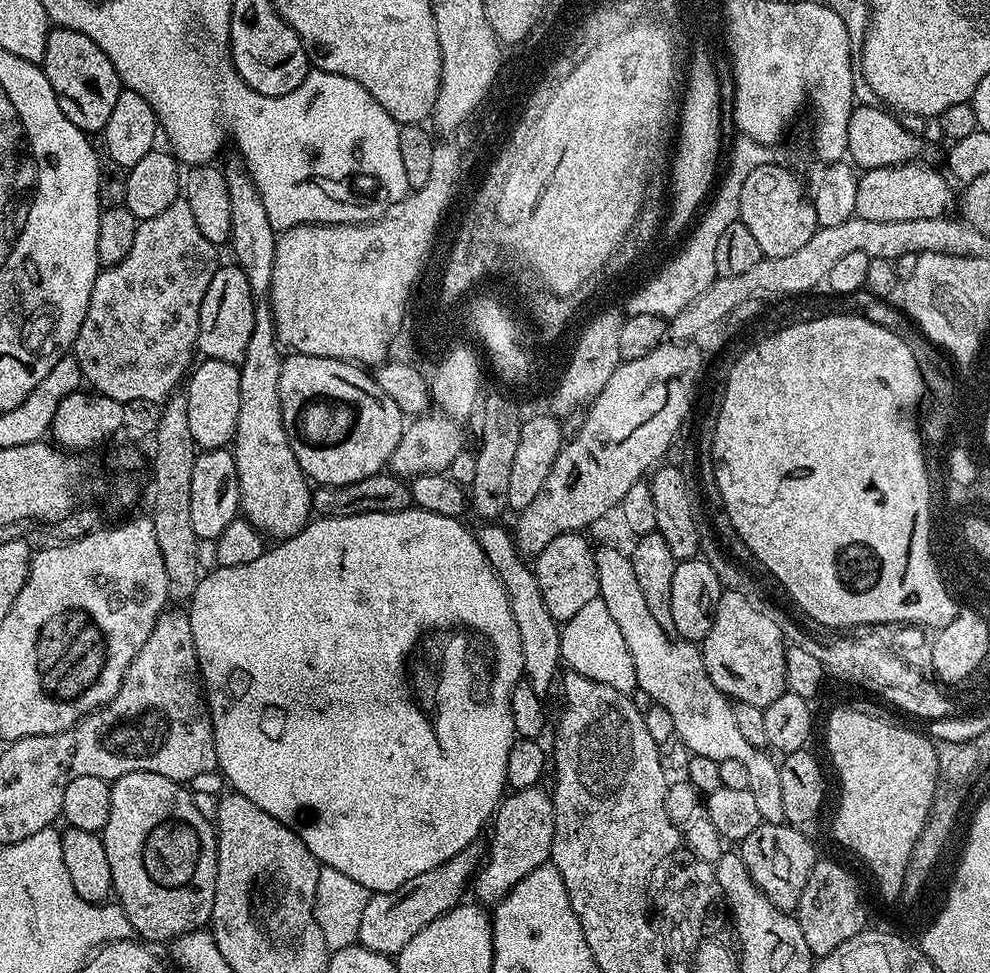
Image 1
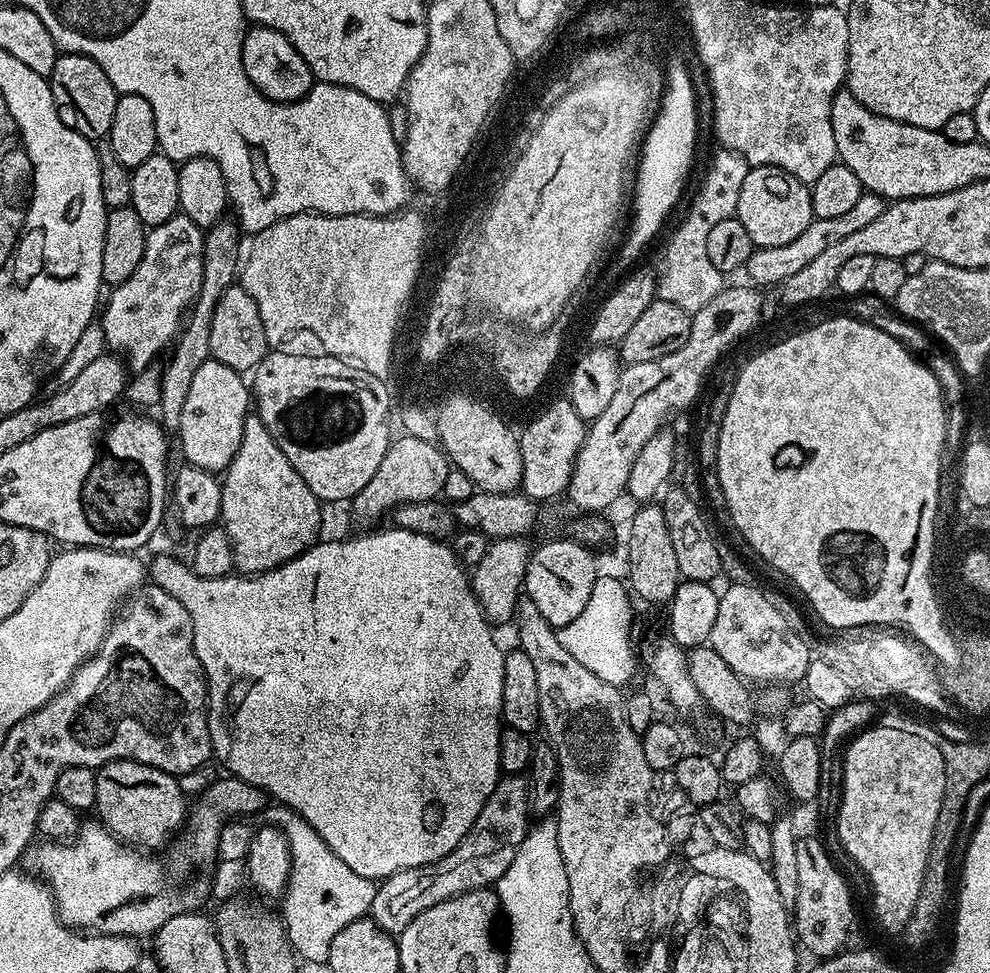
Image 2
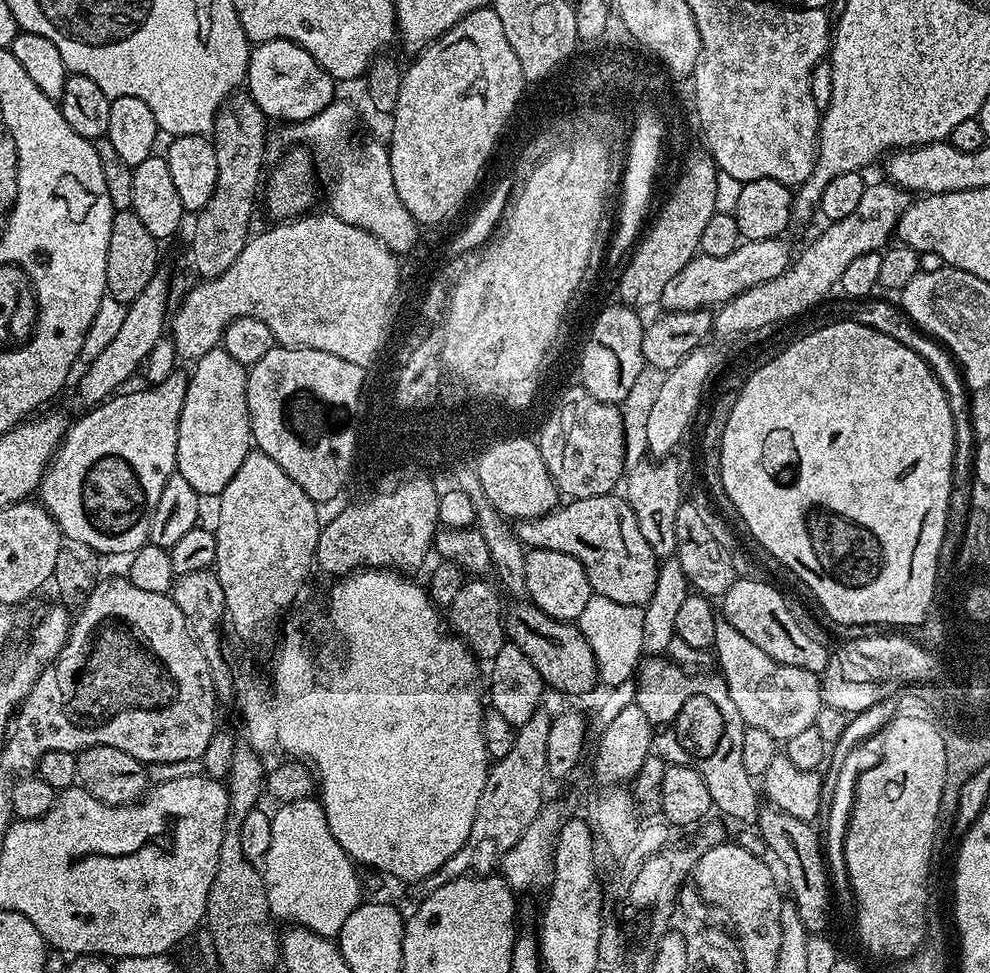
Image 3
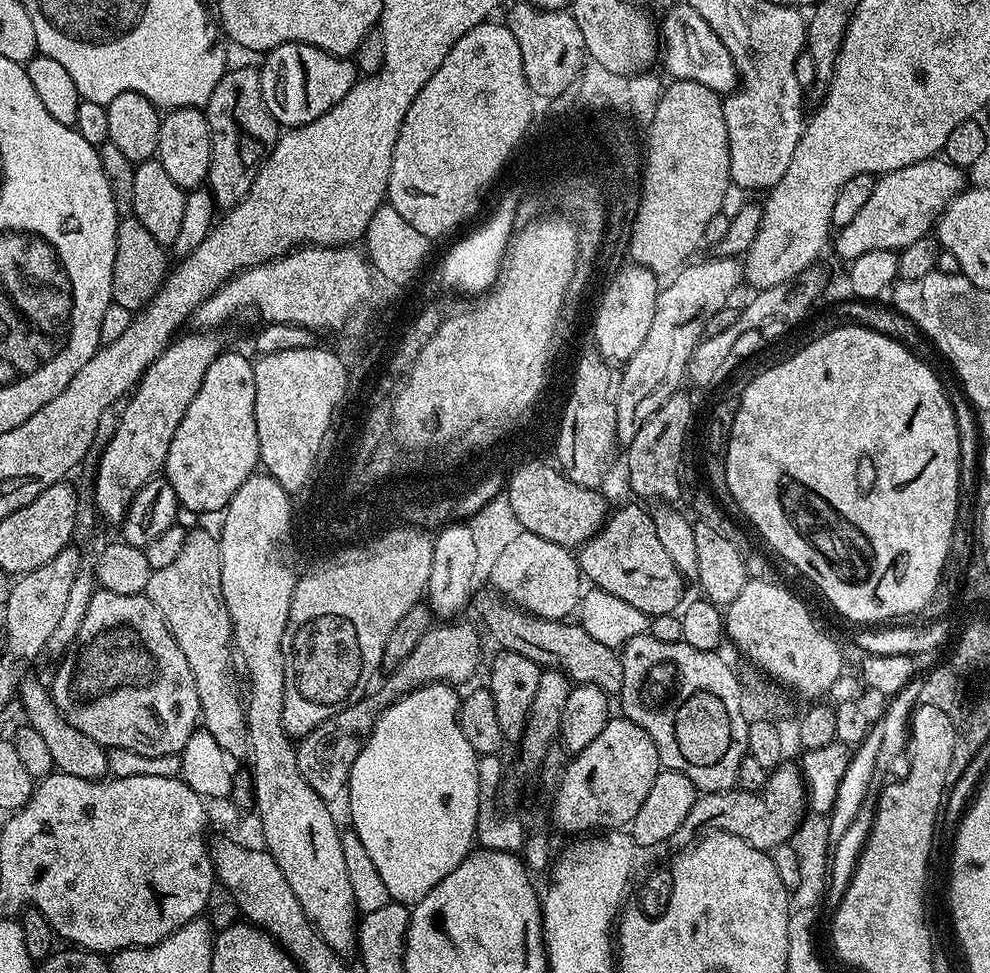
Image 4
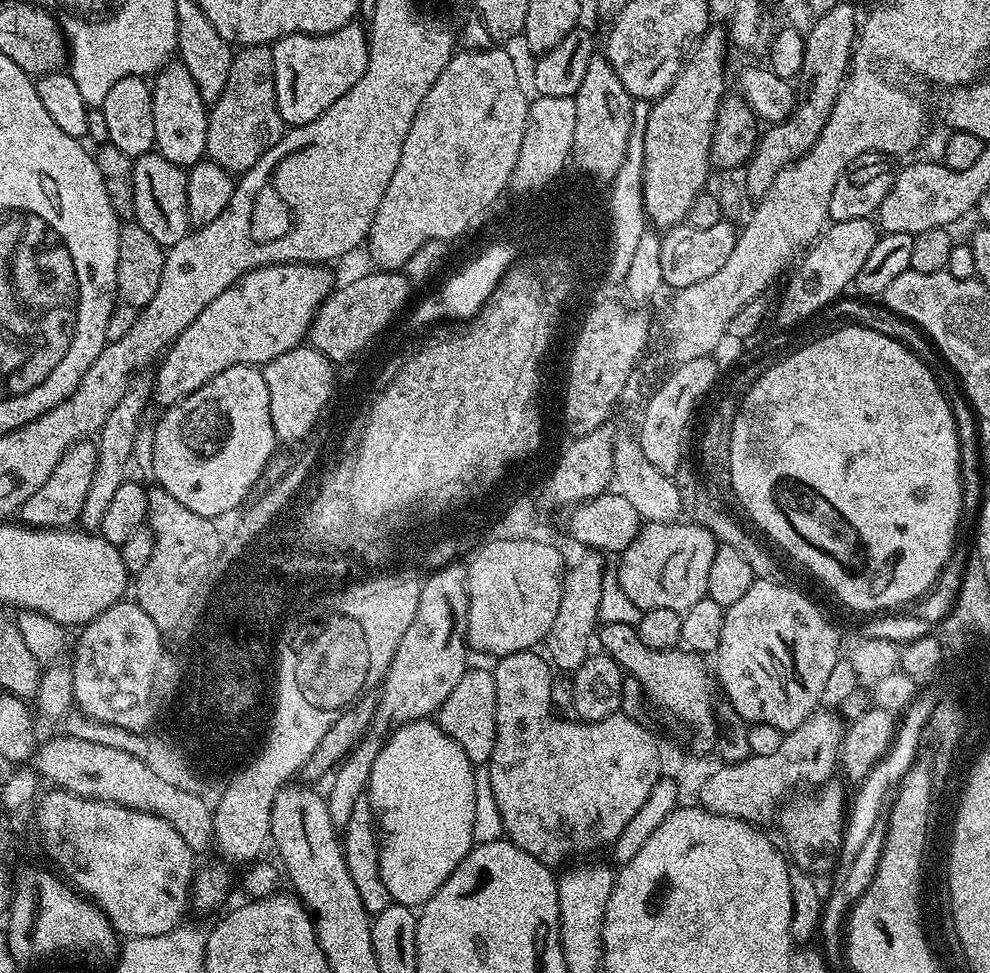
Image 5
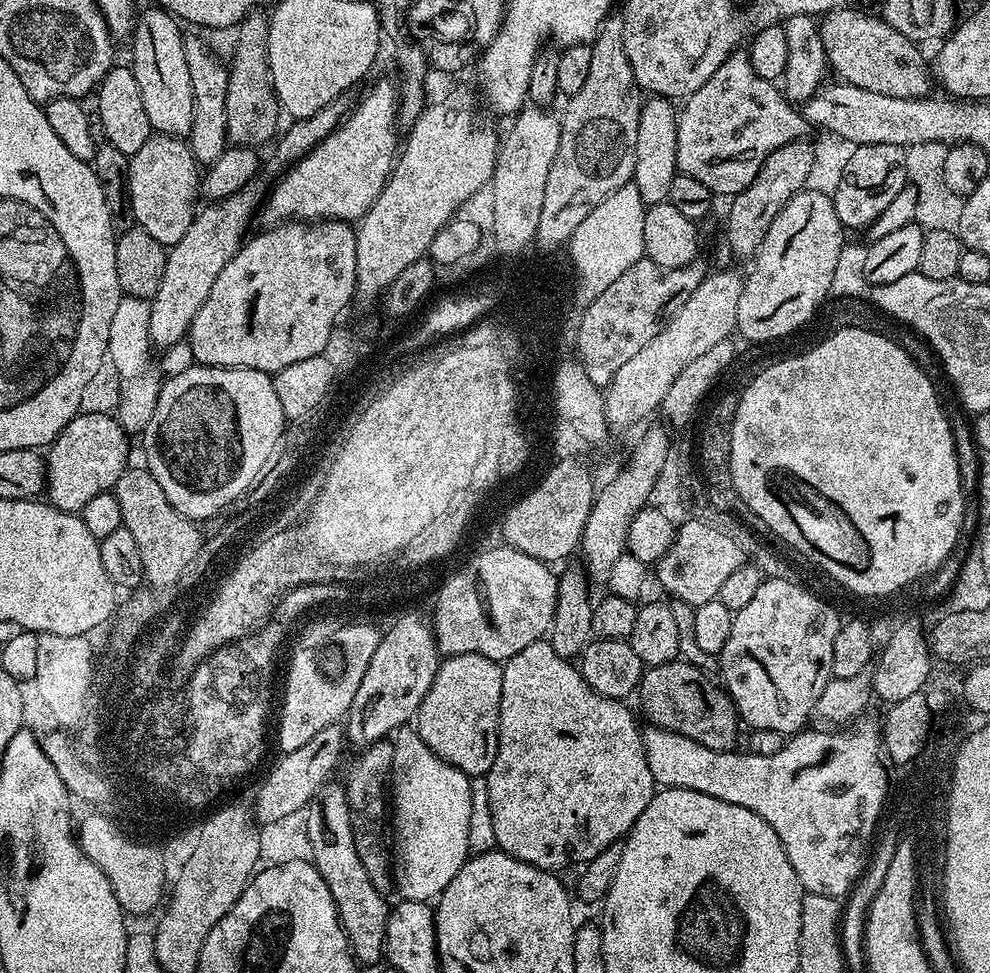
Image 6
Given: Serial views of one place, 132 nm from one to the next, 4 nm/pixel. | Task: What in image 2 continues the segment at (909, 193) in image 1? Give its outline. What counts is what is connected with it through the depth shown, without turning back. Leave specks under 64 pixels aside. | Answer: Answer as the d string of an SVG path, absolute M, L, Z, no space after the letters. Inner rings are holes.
M865 191L847 214L841 214L838 218L812 219L810 226L806 226L806 230L802 230L802 234L798 234L798 238L794 238L794 242L786 242L786 246L756 248L742 267L743 271L748 272L749 278L753 280L749 281L753 285L772 284L771 286L778 286L783 280L790 278L790 274L798 274L798 270L802 270L802 266L806 266L811 260L818 258L818 254L822 254L822 250L829 248L833 242L847 238L849 234L854 234L865 228L868 223L875 222L882 215L885 206L884 197L875 196L872 192Z

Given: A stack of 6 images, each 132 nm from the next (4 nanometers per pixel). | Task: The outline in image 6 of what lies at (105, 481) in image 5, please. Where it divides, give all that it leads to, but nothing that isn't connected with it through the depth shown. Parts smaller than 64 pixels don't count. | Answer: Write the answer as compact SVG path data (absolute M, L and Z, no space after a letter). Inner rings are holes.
M254 179L242 190L226 198L205 203L205 208L203 205L190 222L190 230L186 230L186 234L182 234L182 238L168 248L162 283L158 285L158 294L154 294L150 301L148 338L155 347L157 344L160 350L167 350L187 337L188 328L194 322L194 314L202 310L202 302L206 302L206 294L210 294L226 262L240 252L249 235L248 227L252 219L256 212L258 216L265 203L266 184L264 188L262 180Z

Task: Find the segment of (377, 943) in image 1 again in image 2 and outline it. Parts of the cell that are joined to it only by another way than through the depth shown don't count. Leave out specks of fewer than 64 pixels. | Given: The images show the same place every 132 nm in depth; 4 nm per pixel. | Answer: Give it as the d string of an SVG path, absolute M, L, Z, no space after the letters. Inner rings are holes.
M504 774L494 786L490 798L486 798L486 806L482 806L482 814L474 818L474 826L438 862L426 866L414 866L393 876L379 881L370 913L371 920L384 932L399 934L422 914L422 910L430 910L438 906L438 902L446 902L455 896L466 894L470 890L478 890L495 885L497 880L506 874L510 862L514 862L514 854L524 841L530 827L530 801L528 798L529 777L524 774Z

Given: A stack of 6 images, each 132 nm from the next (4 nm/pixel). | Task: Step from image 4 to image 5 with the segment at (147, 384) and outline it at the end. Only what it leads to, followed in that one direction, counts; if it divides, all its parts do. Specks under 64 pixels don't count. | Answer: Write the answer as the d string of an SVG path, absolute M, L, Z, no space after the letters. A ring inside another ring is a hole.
M271 264L265 268L255 268L243 276L239 282L232 284L182 334L173 340L163 353L154 375L154 400L160 406L176 404L185 400L194 390L198 390L210 378L222 374L222 370L230 370L230 366L250 364L263 366L278 358L278 354L286 354L290 350L301 347L308 340L308 331L312 328L312 319L325 299L334 291L331 267L324 264Z

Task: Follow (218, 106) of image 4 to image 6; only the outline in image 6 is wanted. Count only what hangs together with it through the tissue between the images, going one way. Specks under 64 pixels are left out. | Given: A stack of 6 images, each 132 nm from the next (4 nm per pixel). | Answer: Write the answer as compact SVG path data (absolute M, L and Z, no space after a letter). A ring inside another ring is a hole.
M253 10L240 21L235 29L236 45L232 48L232 64L226 86L226 130L228 140L236 146L261 146L277 135L276 123L282 117L280 101L272 85L268 61L270 26L268 16Z

